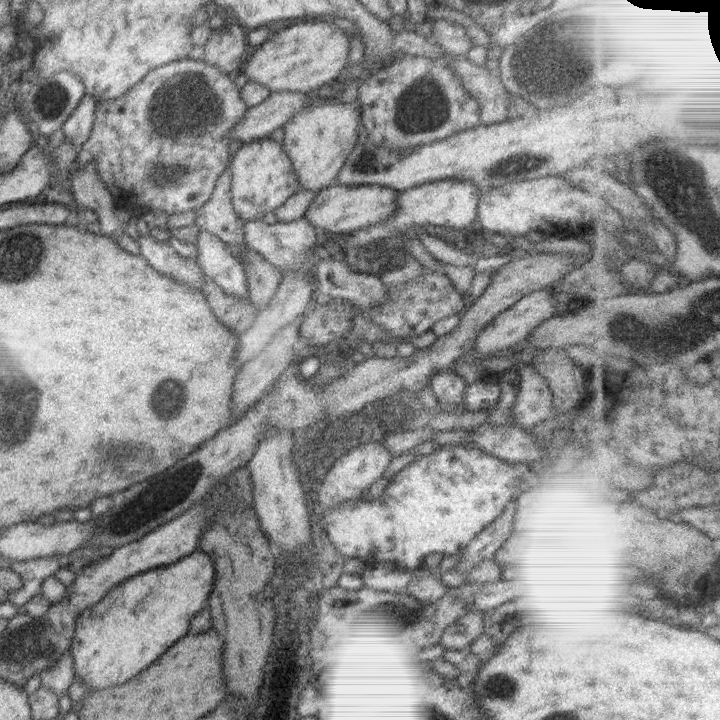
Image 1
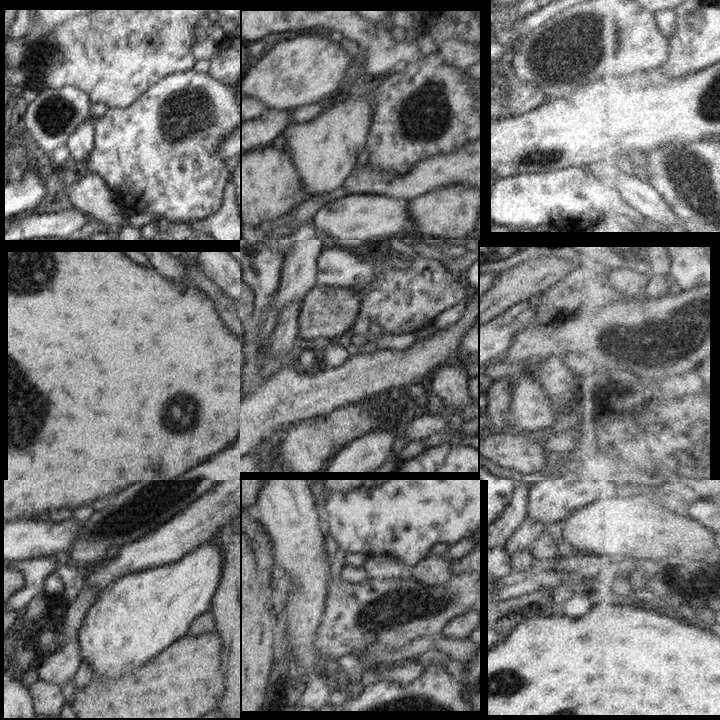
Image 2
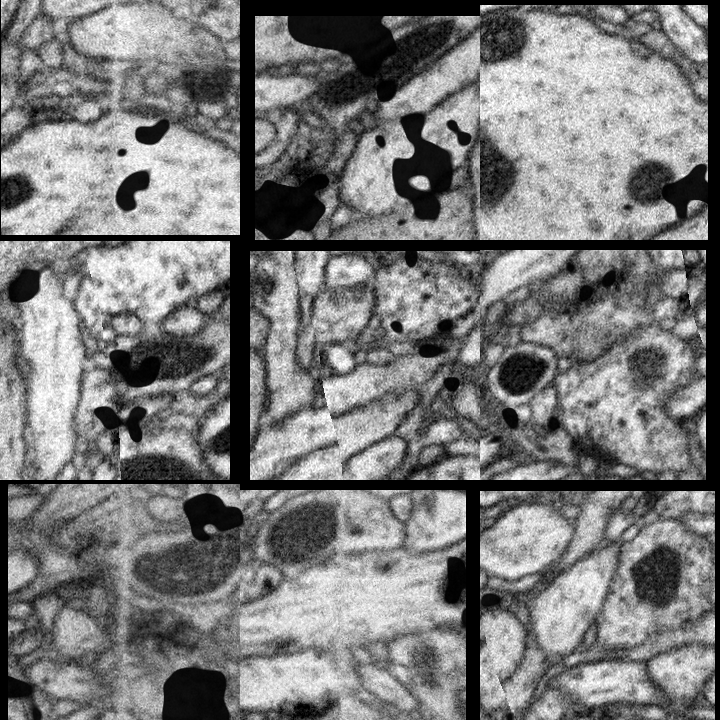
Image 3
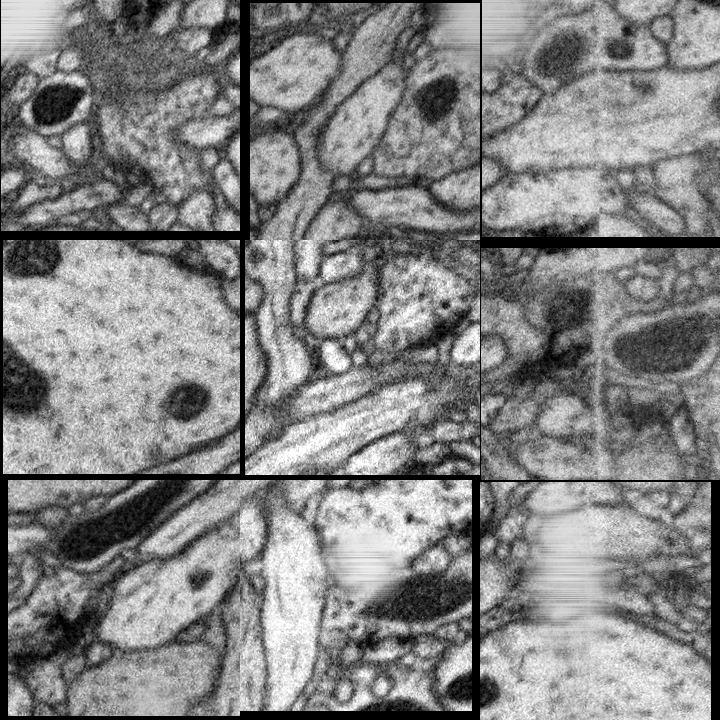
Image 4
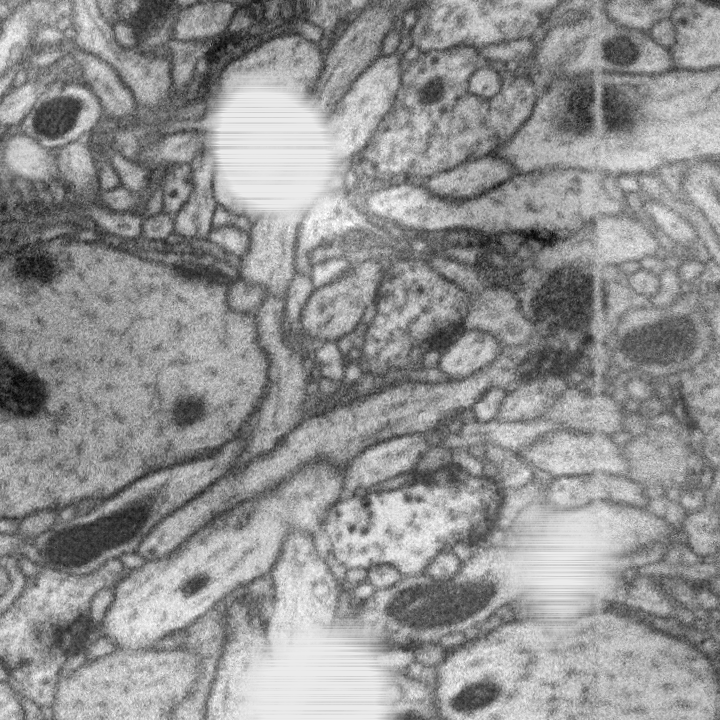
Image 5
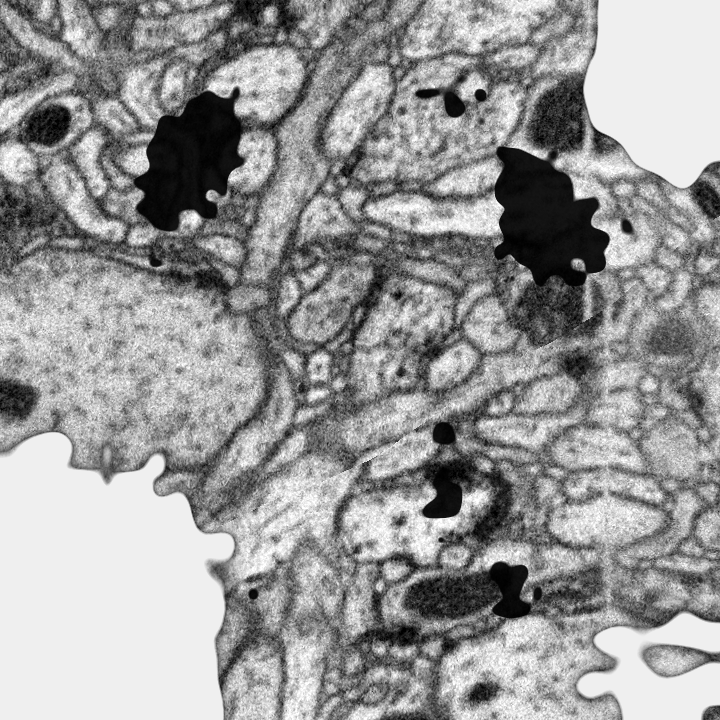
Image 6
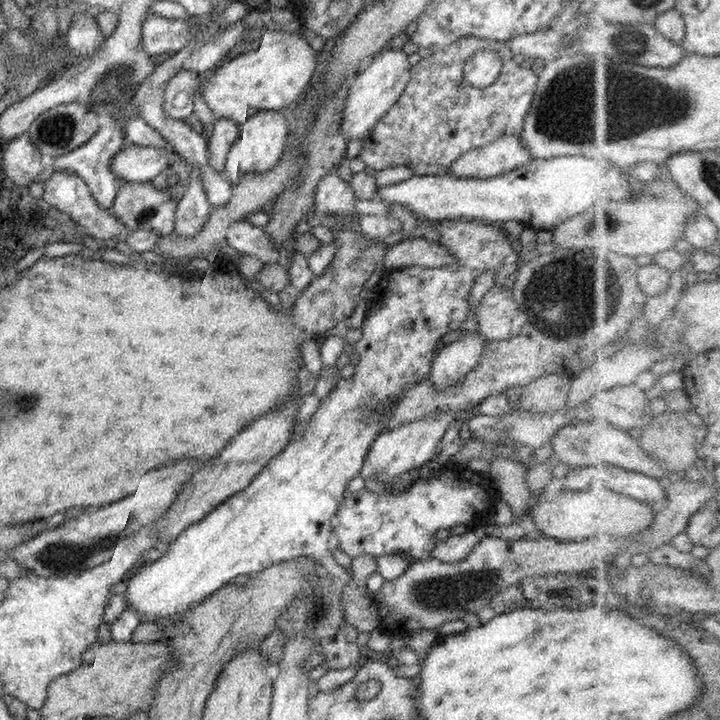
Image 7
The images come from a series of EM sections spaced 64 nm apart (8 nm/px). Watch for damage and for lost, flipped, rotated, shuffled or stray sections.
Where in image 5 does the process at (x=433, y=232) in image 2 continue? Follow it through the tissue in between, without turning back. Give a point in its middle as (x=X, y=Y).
(x=467, y=181)

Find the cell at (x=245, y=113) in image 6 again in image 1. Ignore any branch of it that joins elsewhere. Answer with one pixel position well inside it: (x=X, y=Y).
(x=305, y=58)

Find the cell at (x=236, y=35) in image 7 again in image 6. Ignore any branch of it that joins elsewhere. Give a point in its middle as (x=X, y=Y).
(x=137, y=85)

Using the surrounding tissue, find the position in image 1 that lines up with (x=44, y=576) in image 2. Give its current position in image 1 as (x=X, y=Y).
(x=41, y=579)

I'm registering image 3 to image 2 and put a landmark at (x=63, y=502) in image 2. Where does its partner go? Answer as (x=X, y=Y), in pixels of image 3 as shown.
(x=317, y=54)

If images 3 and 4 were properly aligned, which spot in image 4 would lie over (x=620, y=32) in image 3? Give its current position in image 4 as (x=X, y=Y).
(x=151, y=248)

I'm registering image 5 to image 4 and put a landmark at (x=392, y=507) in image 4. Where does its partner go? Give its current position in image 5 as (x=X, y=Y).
(x=400, y=516)

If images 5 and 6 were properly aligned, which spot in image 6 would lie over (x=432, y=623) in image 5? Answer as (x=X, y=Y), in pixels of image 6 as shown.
(x=442, y=617)

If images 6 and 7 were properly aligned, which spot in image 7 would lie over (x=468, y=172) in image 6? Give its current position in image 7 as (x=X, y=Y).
(x=480, y=157)

